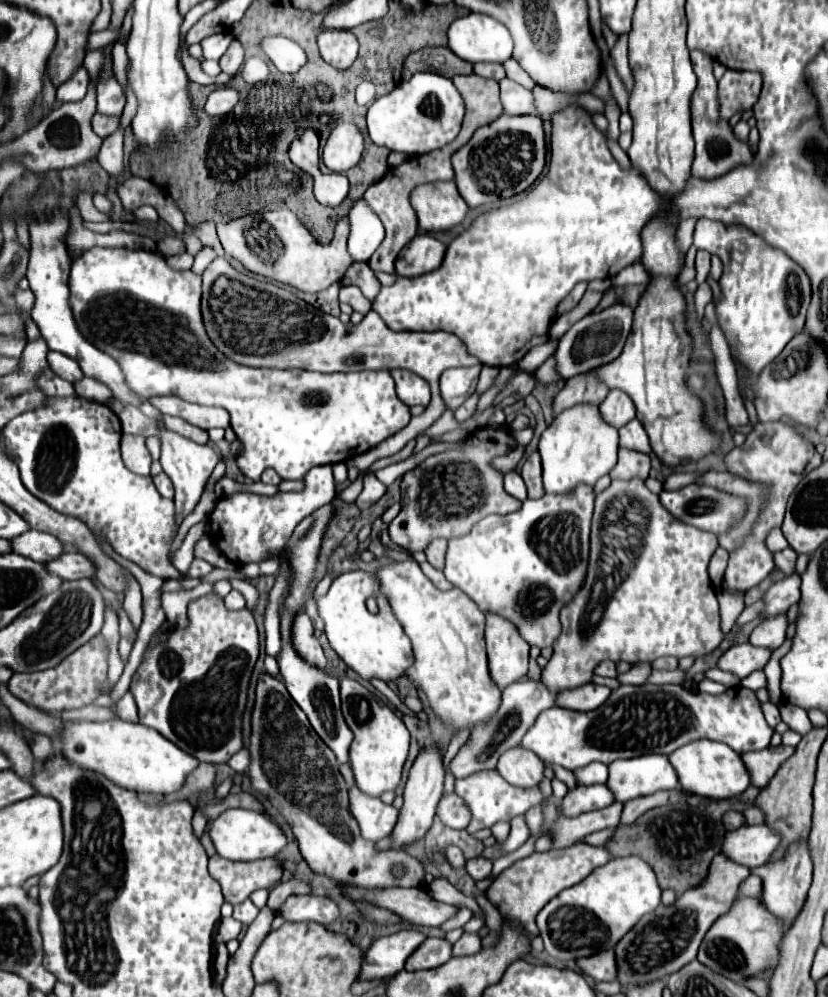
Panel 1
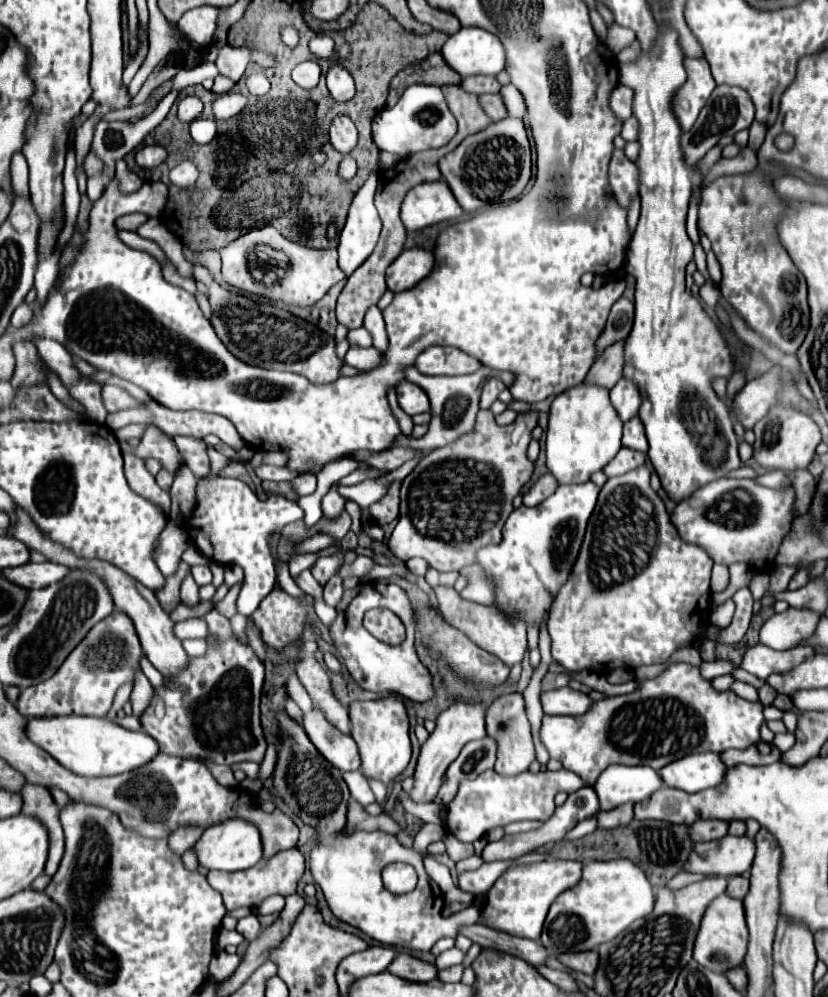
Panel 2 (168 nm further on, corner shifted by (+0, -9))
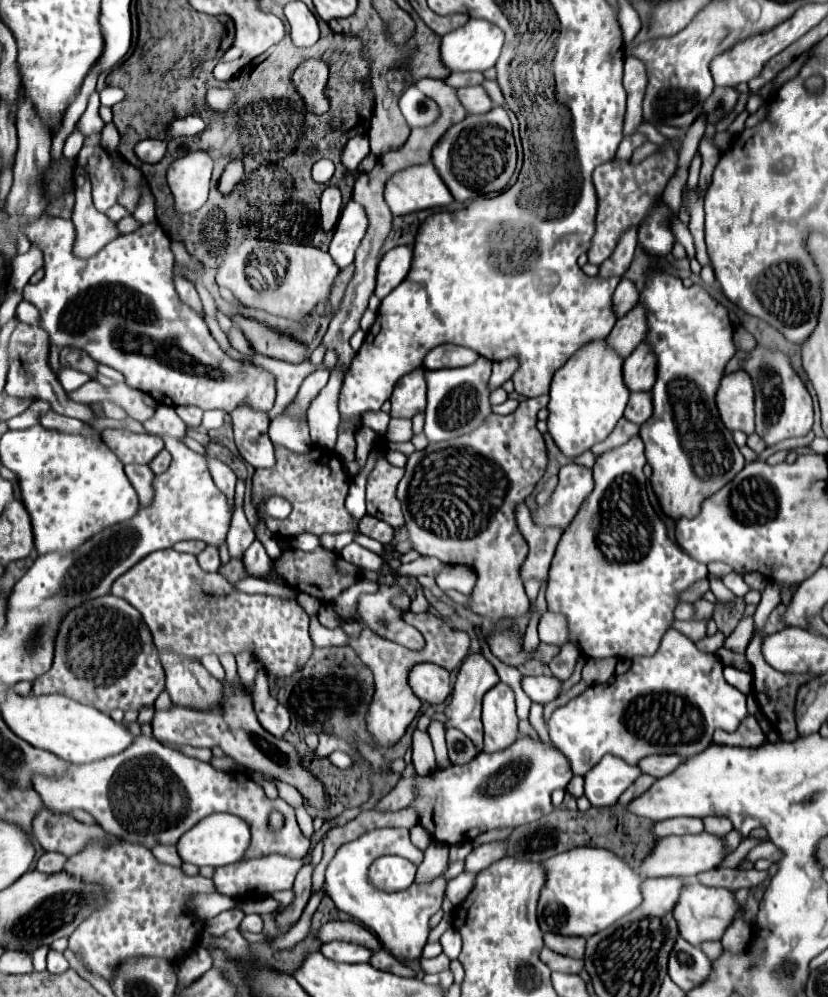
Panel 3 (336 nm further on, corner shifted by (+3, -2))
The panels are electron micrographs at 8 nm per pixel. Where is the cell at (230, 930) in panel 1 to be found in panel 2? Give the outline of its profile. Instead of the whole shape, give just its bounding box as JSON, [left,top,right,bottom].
[216,928,244,950]

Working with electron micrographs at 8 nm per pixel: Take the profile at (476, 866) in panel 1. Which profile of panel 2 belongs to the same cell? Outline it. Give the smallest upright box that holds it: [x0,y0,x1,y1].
[456,854,484,874]

